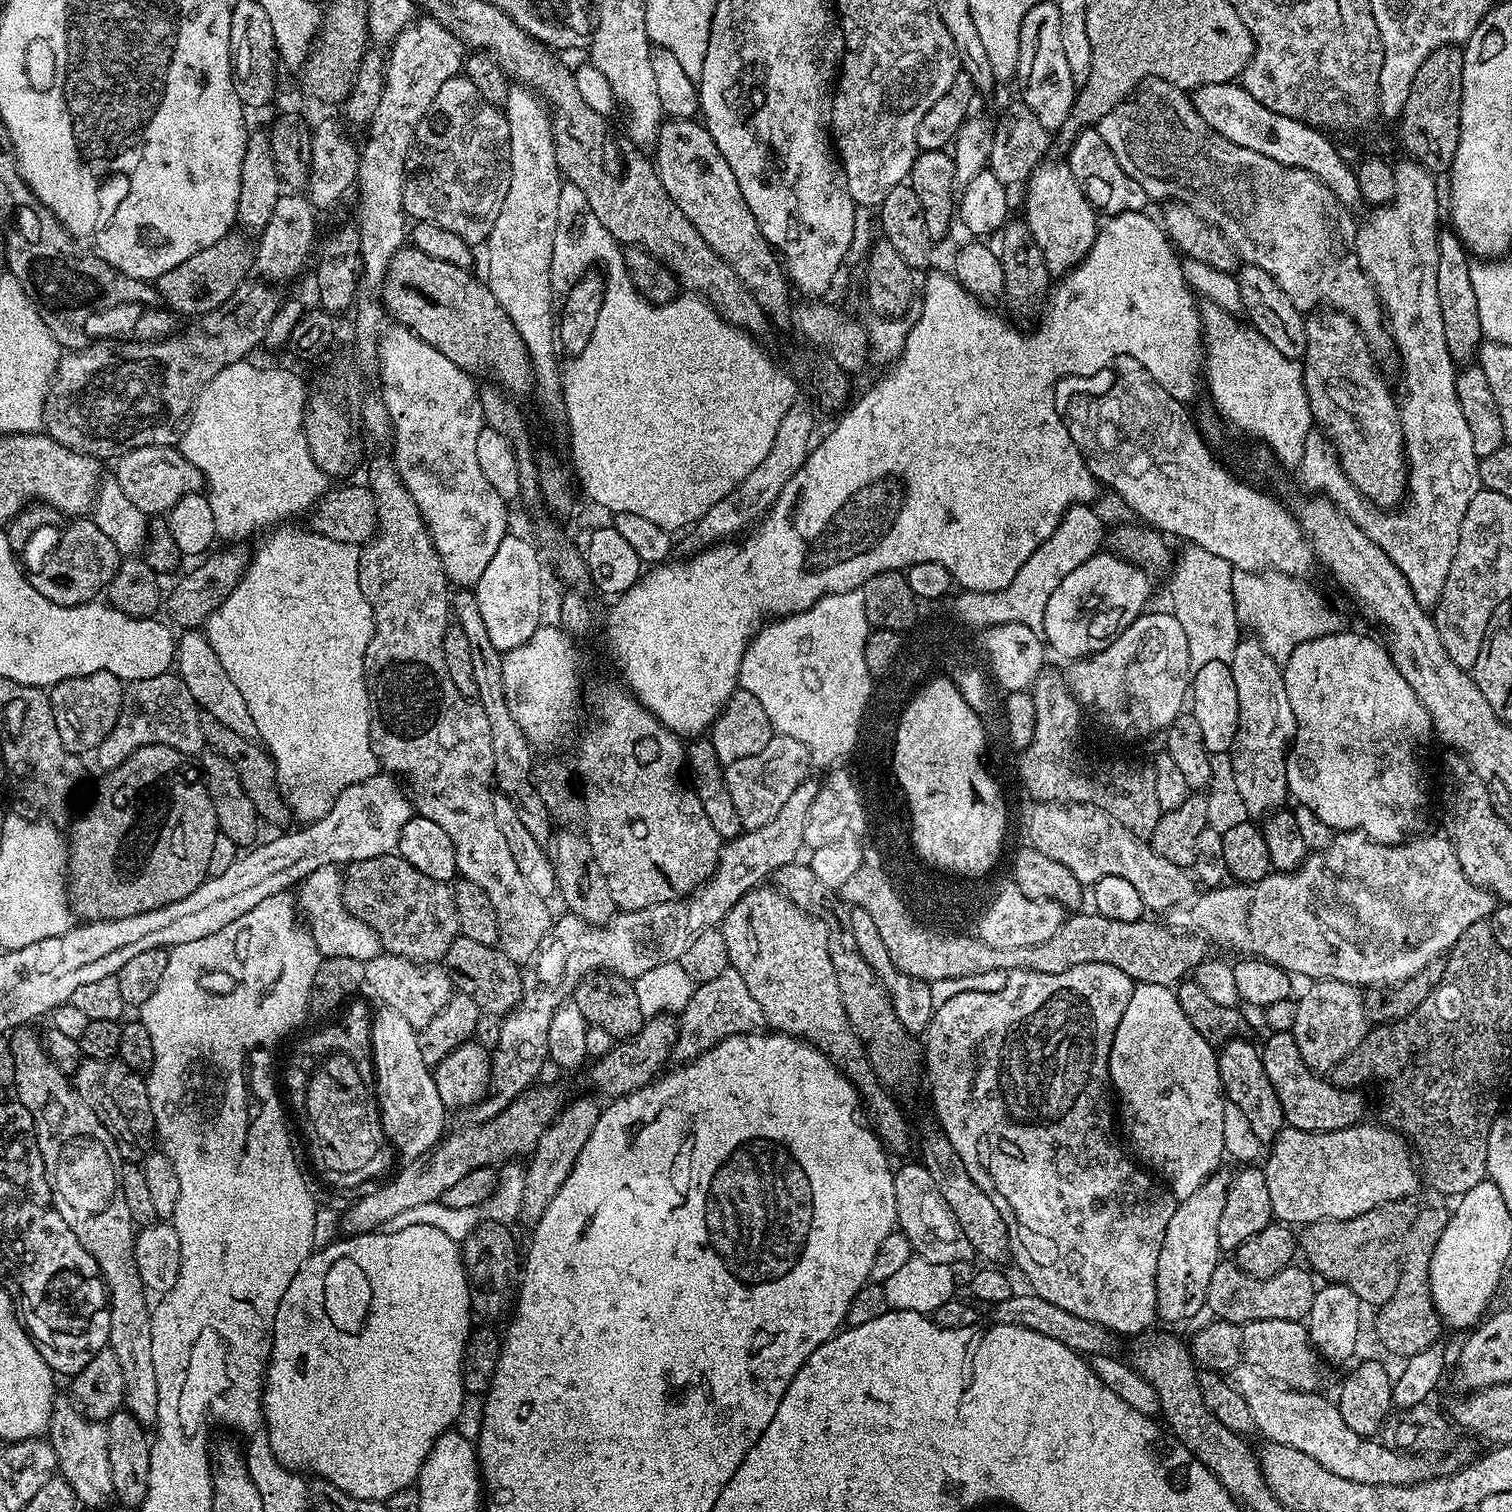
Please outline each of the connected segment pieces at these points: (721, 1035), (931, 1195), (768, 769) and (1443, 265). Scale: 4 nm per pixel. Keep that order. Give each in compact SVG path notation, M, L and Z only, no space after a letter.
M729 967L722 974L718 974L718 978L710 978L710 982L695 985L689 1004L678 1016L675 1059L691 1062L714 1045L721 1044L726 1038L763 1029L765 1024L762 1006L754 1002L746 982L742 982L742 974Z
M913 1162L895 1169L894 1206L899 1231L906 1234L915 1255L926 1258L926 1262L939 1264L973 1259L970 1238L962 1234L962 1226L958 1226L958 1218L954 1218L954 1210L946 1206L946 1198L942 1198L934 1178L930 1178L930 1170L926 1170L923 1164Z
M773 734L770 742L758 754L750 754L750 758L738 758L738 762L730 762L724 769L724 781L730 790L730 799L734 802L734 810L738 810L740 827L751 830L758 826L766 826L782 805L790 799L790 794L798 790L803 780L809 779L810 761L808 748L798 742L798 738Z
M1441 231L1438 242L1438 302L1442 306L1442 327L1446 330L1446 346L1453 361L1468 360L1477 355L1485 339L1482 322L1478 322L1478 302L1474 299L1474 285L1470 282L1473 261L1455 231Z

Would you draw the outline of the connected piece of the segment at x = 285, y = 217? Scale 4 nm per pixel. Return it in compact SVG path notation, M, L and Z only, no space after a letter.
M281 194L274 206L274 214L270 214L270 222L258 233L258 239L254 244L254 268L265 281L292 280L300 272L308 251L312 248L312 239L316 236L316 216L312 204L304 194Z

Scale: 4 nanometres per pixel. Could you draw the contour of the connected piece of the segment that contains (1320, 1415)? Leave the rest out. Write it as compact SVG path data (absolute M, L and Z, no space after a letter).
M1238 1366L1227 1373L1227 1383L1232 1384L1242 1398L1246 1398L1246 1406L1250 1406L1250 1418L1255 1431L1261 1432L1264 1440L1282 1442L1286 1446L1294 1446L1294 1450L1302 1450L1302 1454L1310 1454L1319 1464L1326 1466L1330 1474L1338 1474L1338 1478L1346 1478L1350 1482L1359 1484L1419 1484L1430 1476L1428 1464L1423 1455L1413 1454L1408 1450L1386 1448L1379 1439L1359 1436L1342 1422L1342 1414L1335 1403L1332 1404L1326 1397L1316 1392L1295 1392L1293 1388L1286 1388L1277 1384L1266 1376L1258 1366Z

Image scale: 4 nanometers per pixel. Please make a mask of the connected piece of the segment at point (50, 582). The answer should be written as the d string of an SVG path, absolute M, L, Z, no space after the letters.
M77 517L68 524L48 560L36 574L29 575L34 590L58 606L88 604L97 599L97 594L103 593L122 559L114 542L110 542L91 517Z

